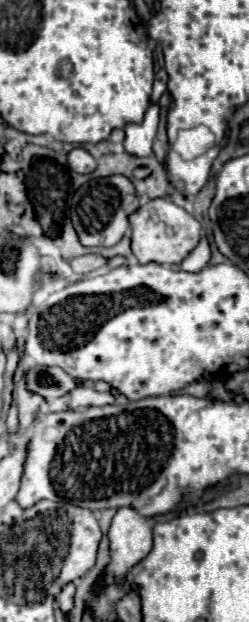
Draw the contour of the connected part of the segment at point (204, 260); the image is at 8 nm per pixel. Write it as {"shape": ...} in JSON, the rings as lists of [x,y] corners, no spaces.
{"shape":[[[202,237],[202,251],[200,251],[200,247],[196,247],[190,253],[190,257],[186,257],[180,263],[180,269],[184,269],[184,271],[200,271],[200,269],[204,269],[208,265],[208,261],[210,261],[210,247],[208,247],[208,239]]]}

